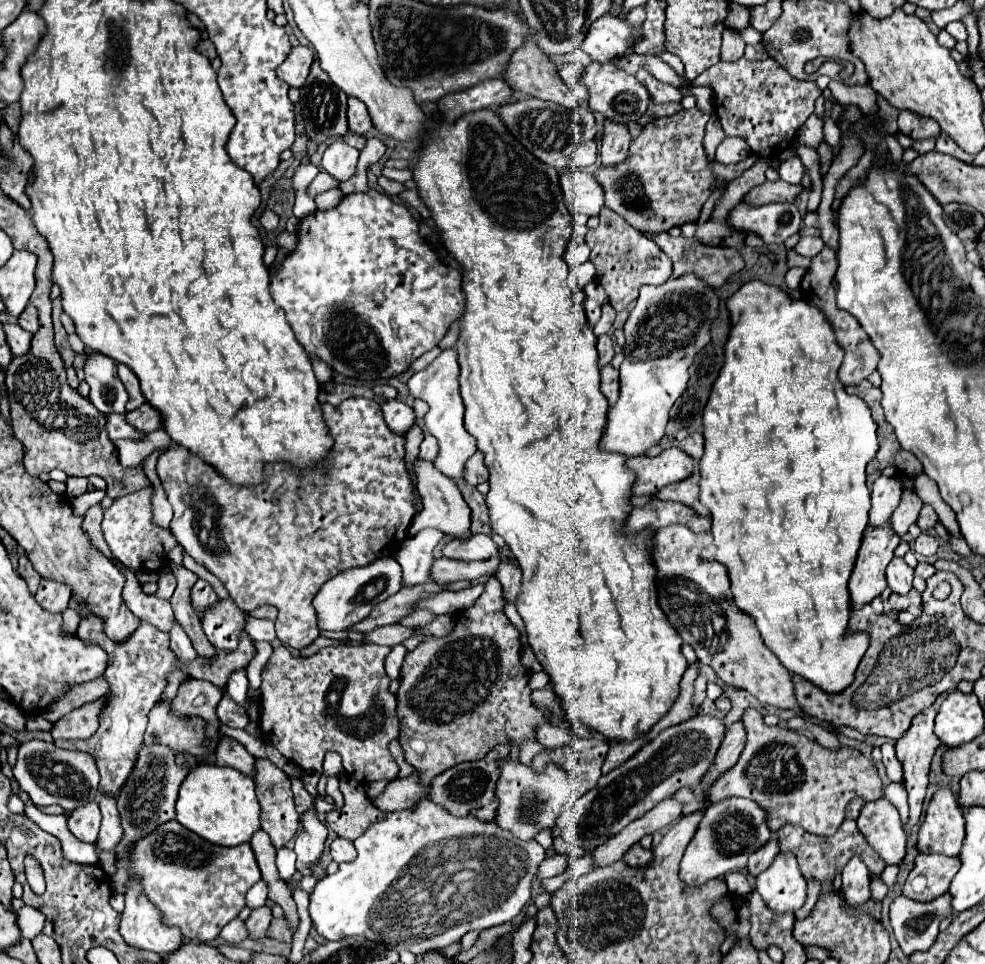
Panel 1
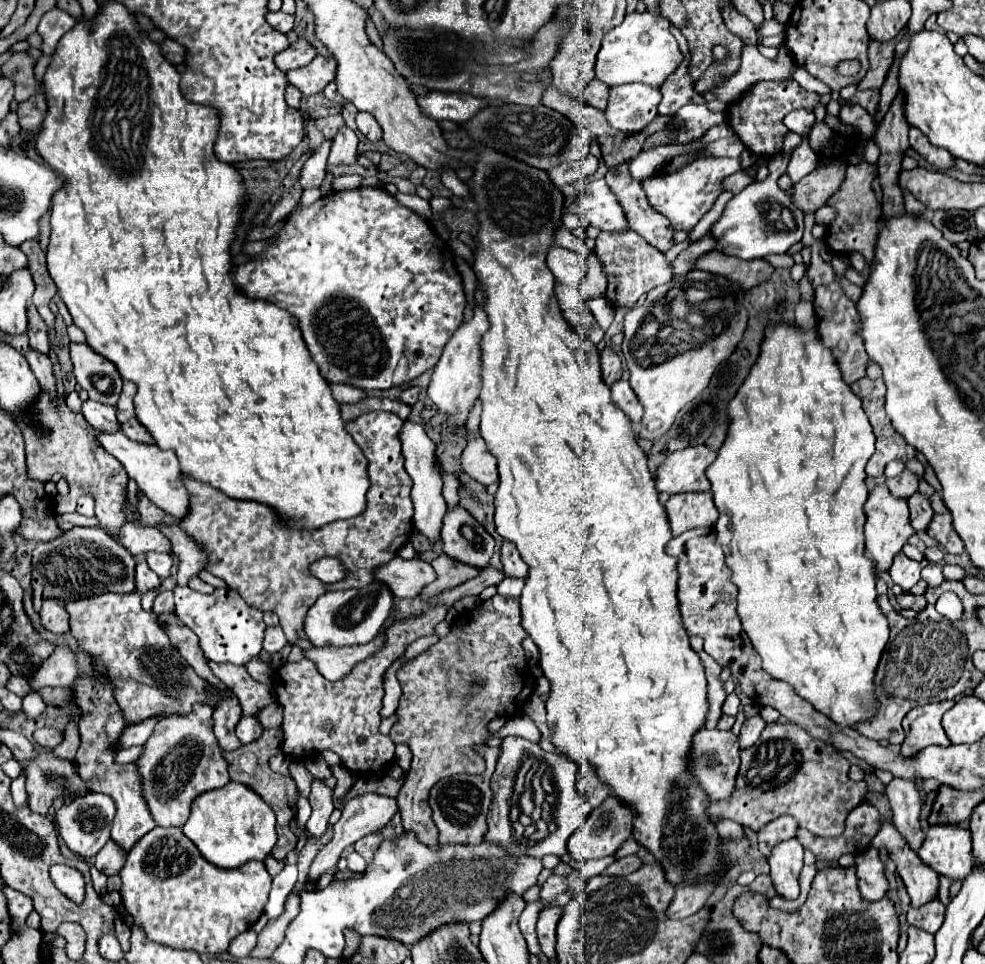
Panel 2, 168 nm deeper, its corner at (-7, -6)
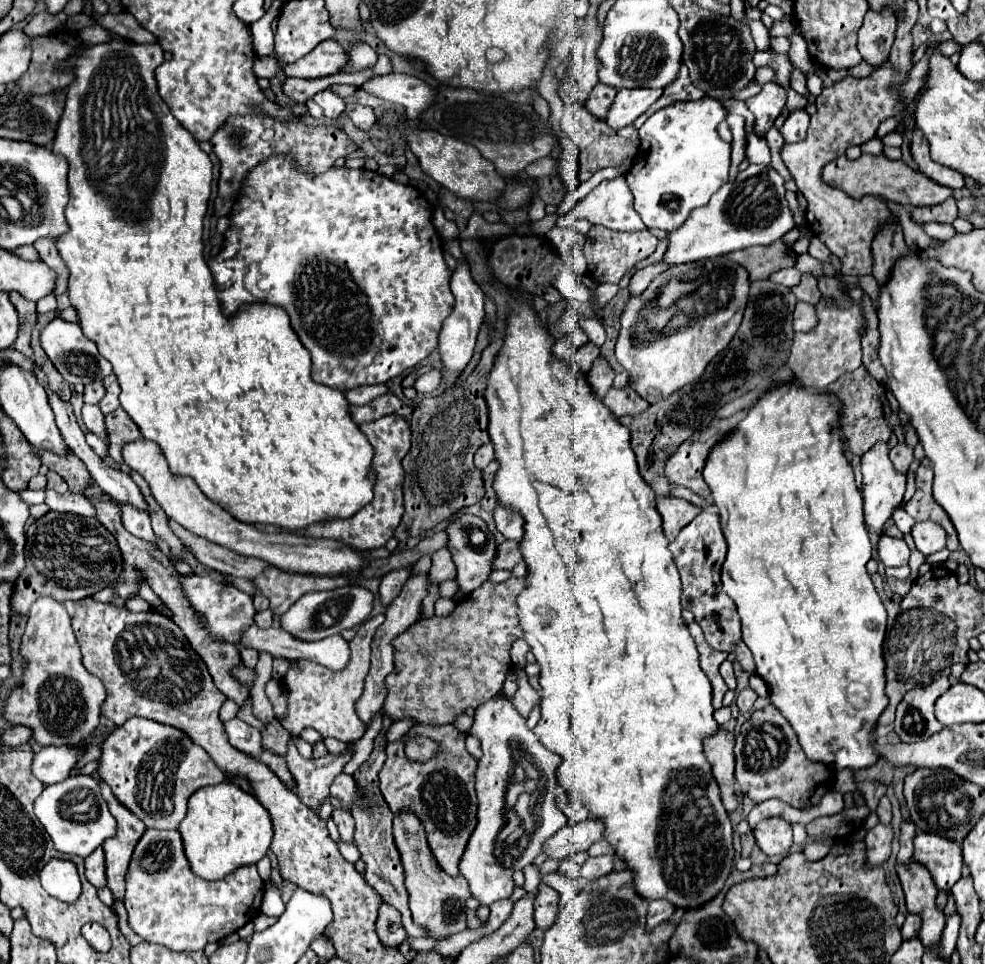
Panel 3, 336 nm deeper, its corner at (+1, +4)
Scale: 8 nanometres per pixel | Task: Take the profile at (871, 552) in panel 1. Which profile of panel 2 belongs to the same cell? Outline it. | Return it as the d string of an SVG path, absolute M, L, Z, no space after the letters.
M885 484L883 486L877 486L875 490L871 490L869 500L865 502L865 512L867 512L867 524L865 524L865 556L875 562L875 576L879 576L881 572L887 572L889 570L893 558L901 552L901 548L909 540L909 536L915 534L915 530L909 524L907 500L893 498L889 494L889 490L887 490Z

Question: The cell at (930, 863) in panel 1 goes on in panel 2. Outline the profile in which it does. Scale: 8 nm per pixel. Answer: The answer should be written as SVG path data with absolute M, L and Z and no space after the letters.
M933 898L933 902L927 902L925 906L911 906L907 912L907 922L911 926L923 928L925 932L935 934L941 928L941 922L945 918L945 906L941 904L939 898Z

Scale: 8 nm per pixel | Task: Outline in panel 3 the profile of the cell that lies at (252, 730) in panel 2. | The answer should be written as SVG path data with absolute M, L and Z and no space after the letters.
M233 718L233 720L225 722L225 732L229 736L229 744L233 748L241 750L243 754L259 758L259 754L263 752L259 730L253 728L253 726L249 726L249 724L245 724L243 720Z

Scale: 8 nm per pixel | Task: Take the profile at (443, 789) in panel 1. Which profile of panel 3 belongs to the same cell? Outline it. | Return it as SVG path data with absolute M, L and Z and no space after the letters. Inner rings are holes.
M415 724L409 728L409 732L397 740L397 742L389 742L387 744L387 760L379 772L379 788L381 794L385 798L385 802L389 804L393 814L403 814L403 812L413 812L417 814L417 818L421 820L421 824L425 826L427 832L427 842L429 848L439 864L439 868L443 872L447 872L449 876L457 876L459 874L459 862L461 856L465 852L465 846L469 842L469 836L473 834L473 828L477 826L477 796L475 796L475 768L477 762L475 758L465 750L465 732L457 730L453 724L443 724L443 726L421 726ZM413 736L429 736L431 740L439 742L439 750L437 756L433 756L427 762L413 762L405 756L405 742L407 738Z

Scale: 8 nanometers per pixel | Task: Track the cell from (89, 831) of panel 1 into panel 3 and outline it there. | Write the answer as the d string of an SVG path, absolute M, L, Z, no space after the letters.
M69 776L69 780L63 780L61 784L47 786L35 800L35 814L51 836L55 850L61 854L87 858L117 832L117 822L109 814L99 782L93 776Z

